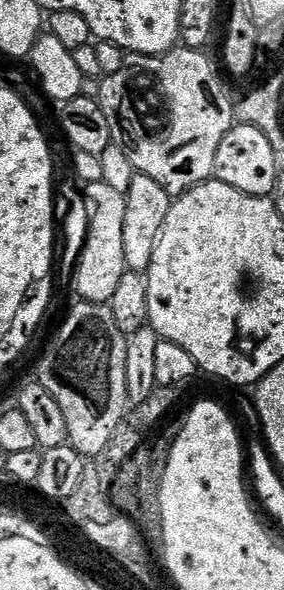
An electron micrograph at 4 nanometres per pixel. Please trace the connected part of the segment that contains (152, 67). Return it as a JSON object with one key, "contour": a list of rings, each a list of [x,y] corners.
{"contour":[[[186,47],[170,49],[157,57],[132,53],[124,60],[121,71],[98,82],[97,100],[101,111],[105,111],[105,120],[109,122],[112,142],[129,155],[136,173],[149,175],[149,179],[165,187],[165,191],[172,195],[187,193],[194,185],[214,178],[217,147],[221,147],[221,139],[225,139],[232,125],[236,124],[233,100],[219,78],[220,70],[217,65],[215,70],[207,55]]]}

